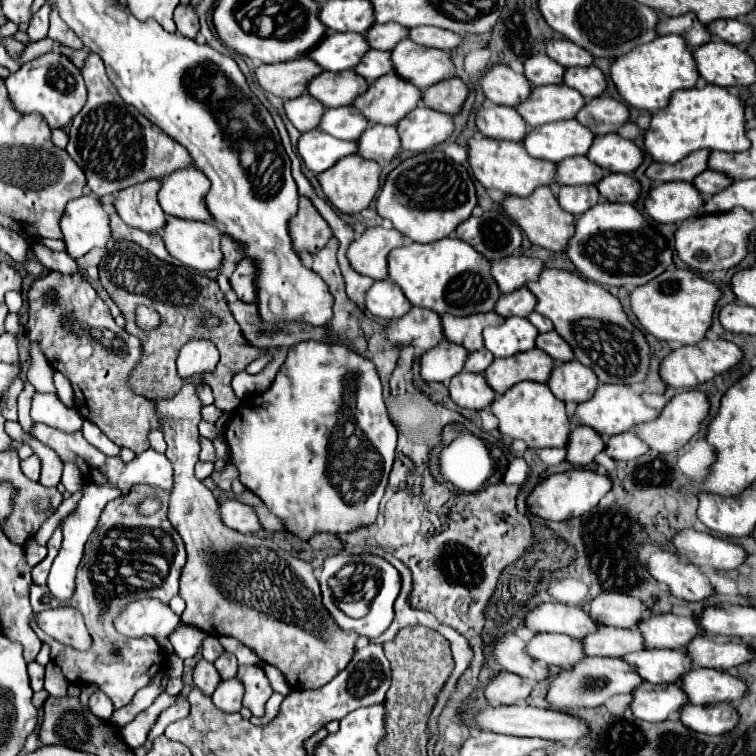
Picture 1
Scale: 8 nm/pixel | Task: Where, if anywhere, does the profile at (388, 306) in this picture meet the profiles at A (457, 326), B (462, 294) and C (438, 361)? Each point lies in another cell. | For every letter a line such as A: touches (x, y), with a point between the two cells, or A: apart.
A: apart
B: touches (401, 291)
C: apart

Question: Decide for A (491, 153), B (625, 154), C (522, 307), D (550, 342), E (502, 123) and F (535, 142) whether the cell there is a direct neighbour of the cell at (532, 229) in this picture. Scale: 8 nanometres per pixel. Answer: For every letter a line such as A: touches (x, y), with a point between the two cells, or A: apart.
A: touches (530, 193)
B: apart
C: apart
D: apart
E: apart
F: apart

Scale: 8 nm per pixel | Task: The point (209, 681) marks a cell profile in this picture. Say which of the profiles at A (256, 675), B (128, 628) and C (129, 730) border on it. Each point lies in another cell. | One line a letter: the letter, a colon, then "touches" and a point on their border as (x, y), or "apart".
A: apart
B: apart
C: apart

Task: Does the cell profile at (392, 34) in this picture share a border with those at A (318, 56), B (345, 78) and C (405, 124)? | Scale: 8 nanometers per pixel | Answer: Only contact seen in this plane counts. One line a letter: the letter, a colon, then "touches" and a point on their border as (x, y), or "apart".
A: touches (367, 41)
B: apart
C: apart

